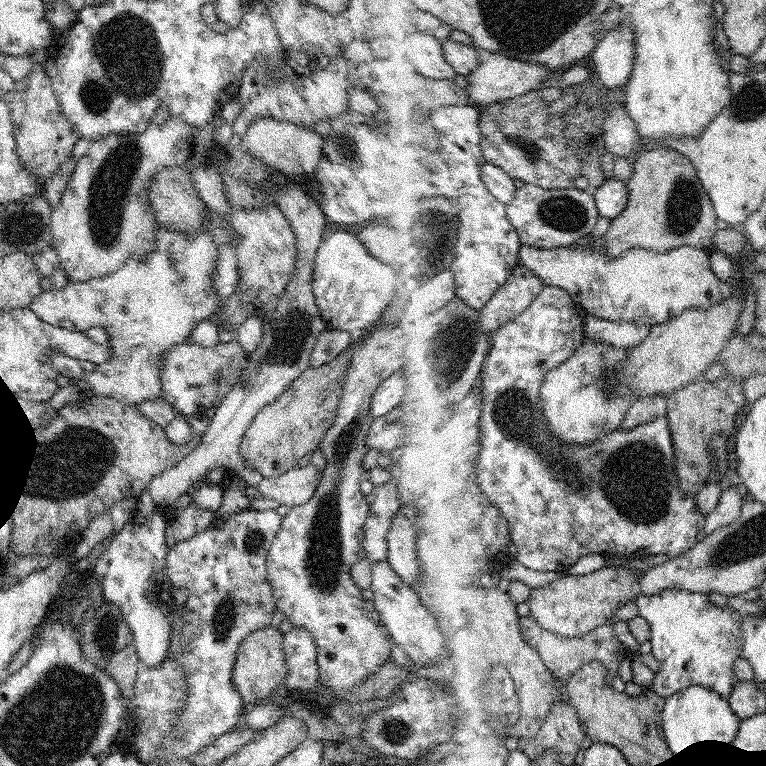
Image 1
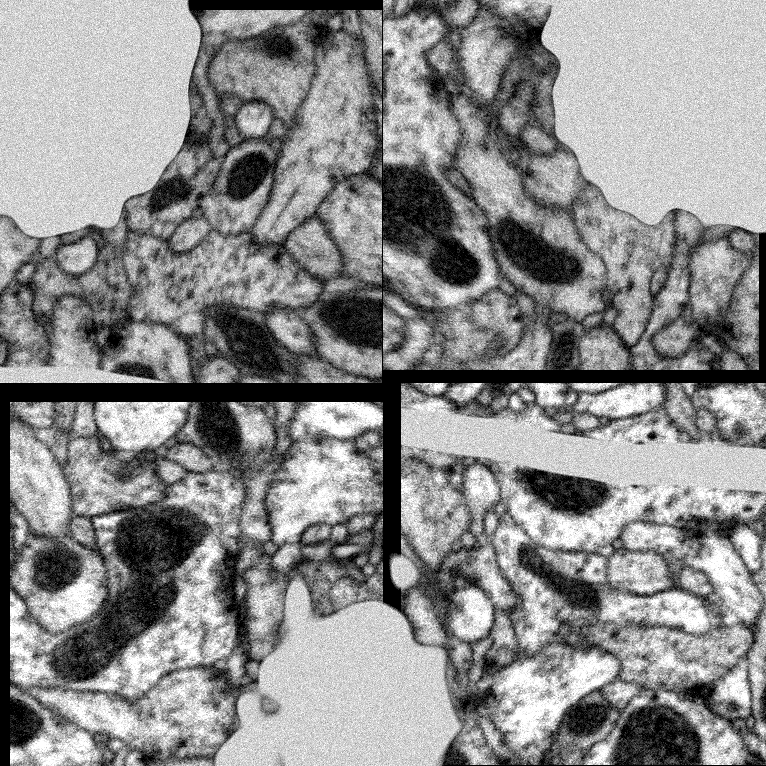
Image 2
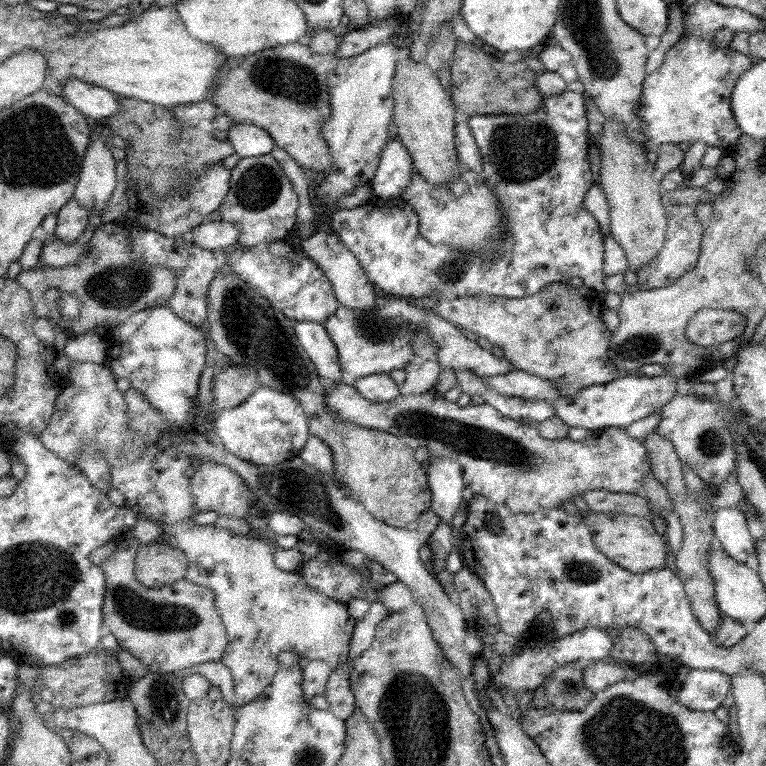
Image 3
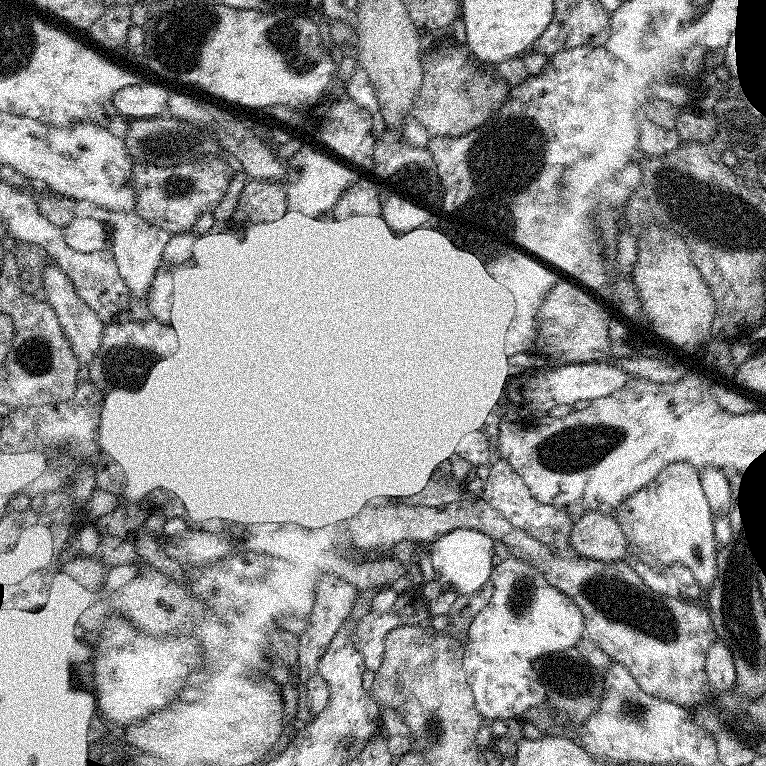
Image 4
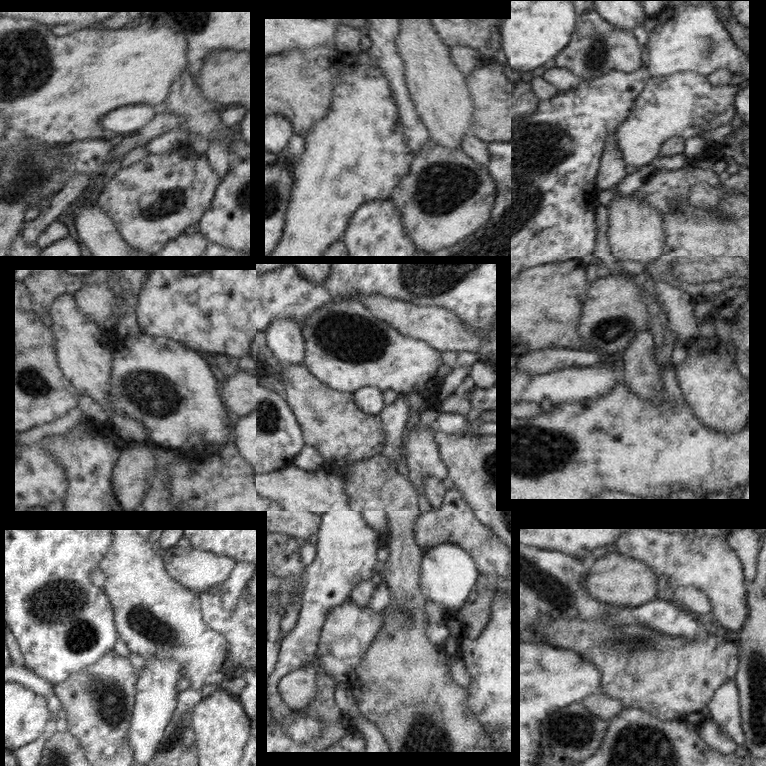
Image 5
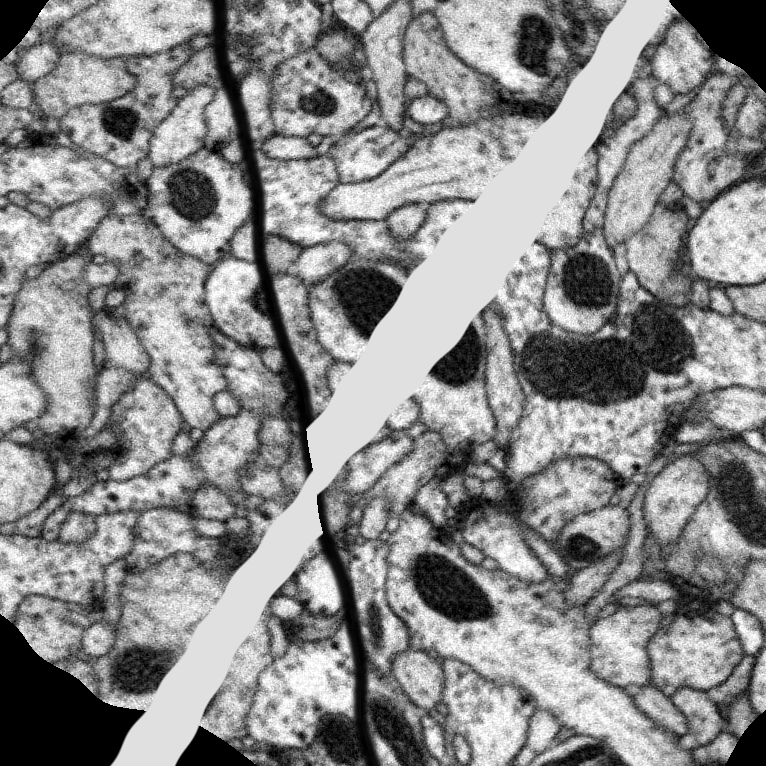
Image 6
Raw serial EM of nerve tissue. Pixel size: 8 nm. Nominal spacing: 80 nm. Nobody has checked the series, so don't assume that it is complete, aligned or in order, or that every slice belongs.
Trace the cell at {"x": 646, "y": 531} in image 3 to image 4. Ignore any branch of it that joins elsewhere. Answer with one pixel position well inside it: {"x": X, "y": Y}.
{"x": 594, "y": 535}

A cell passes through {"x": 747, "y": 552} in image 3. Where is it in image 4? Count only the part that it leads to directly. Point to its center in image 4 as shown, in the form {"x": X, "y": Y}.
{"x": 718, "y": 491}

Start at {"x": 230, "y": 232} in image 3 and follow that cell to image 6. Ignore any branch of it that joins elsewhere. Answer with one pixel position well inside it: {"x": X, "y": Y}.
{"x": 290, "y": 150}

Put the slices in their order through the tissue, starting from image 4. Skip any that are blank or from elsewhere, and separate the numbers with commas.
4, 6, 5, 2, 1, 3

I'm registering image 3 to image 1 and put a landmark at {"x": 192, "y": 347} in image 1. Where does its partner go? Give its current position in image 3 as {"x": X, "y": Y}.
{"x": 297, "y": 574}

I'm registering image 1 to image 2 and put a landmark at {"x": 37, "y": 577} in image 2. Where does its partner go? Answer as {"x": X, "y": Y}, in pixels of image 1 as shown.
{"x": 600, "y": 359}

